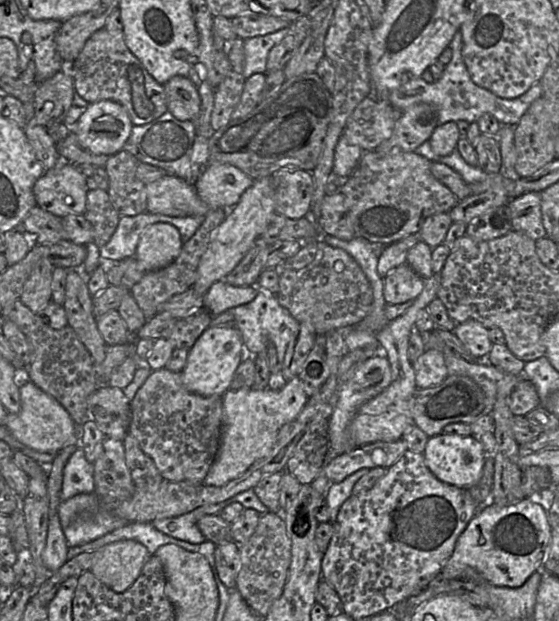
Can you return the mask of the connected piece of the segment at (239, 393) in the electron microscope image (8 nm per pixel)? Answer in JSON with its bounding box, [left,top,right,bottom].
[204,376,307,486]

